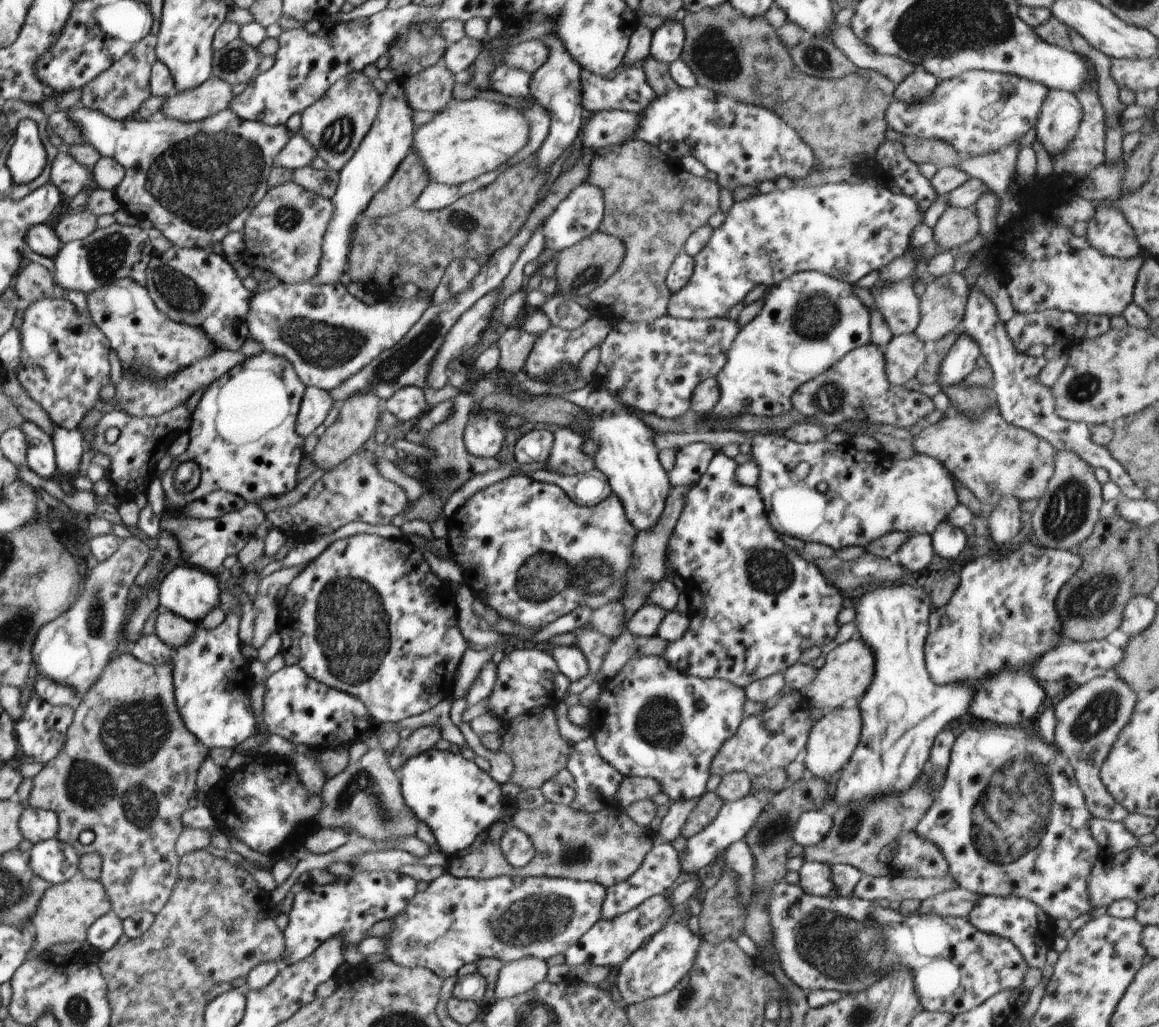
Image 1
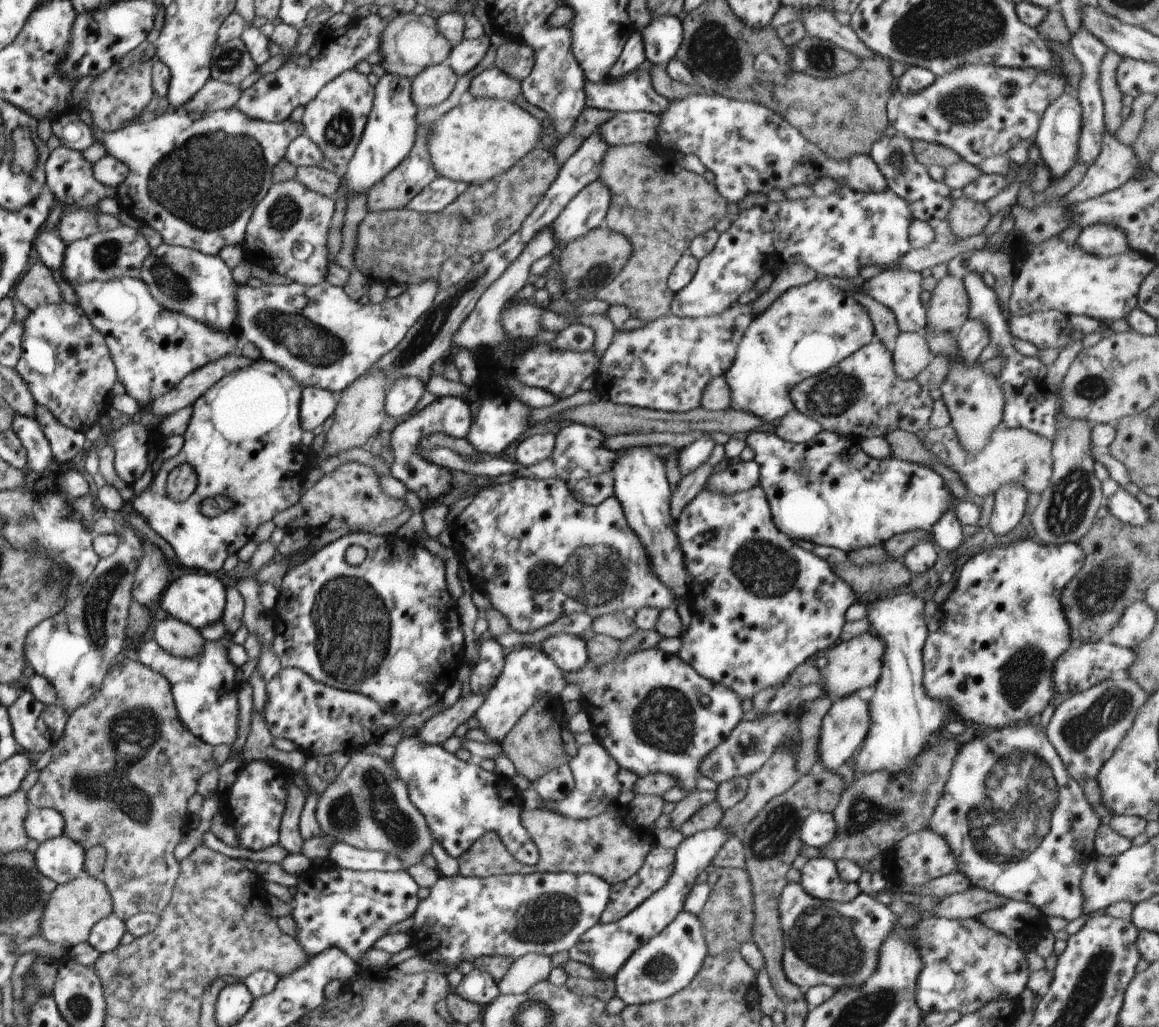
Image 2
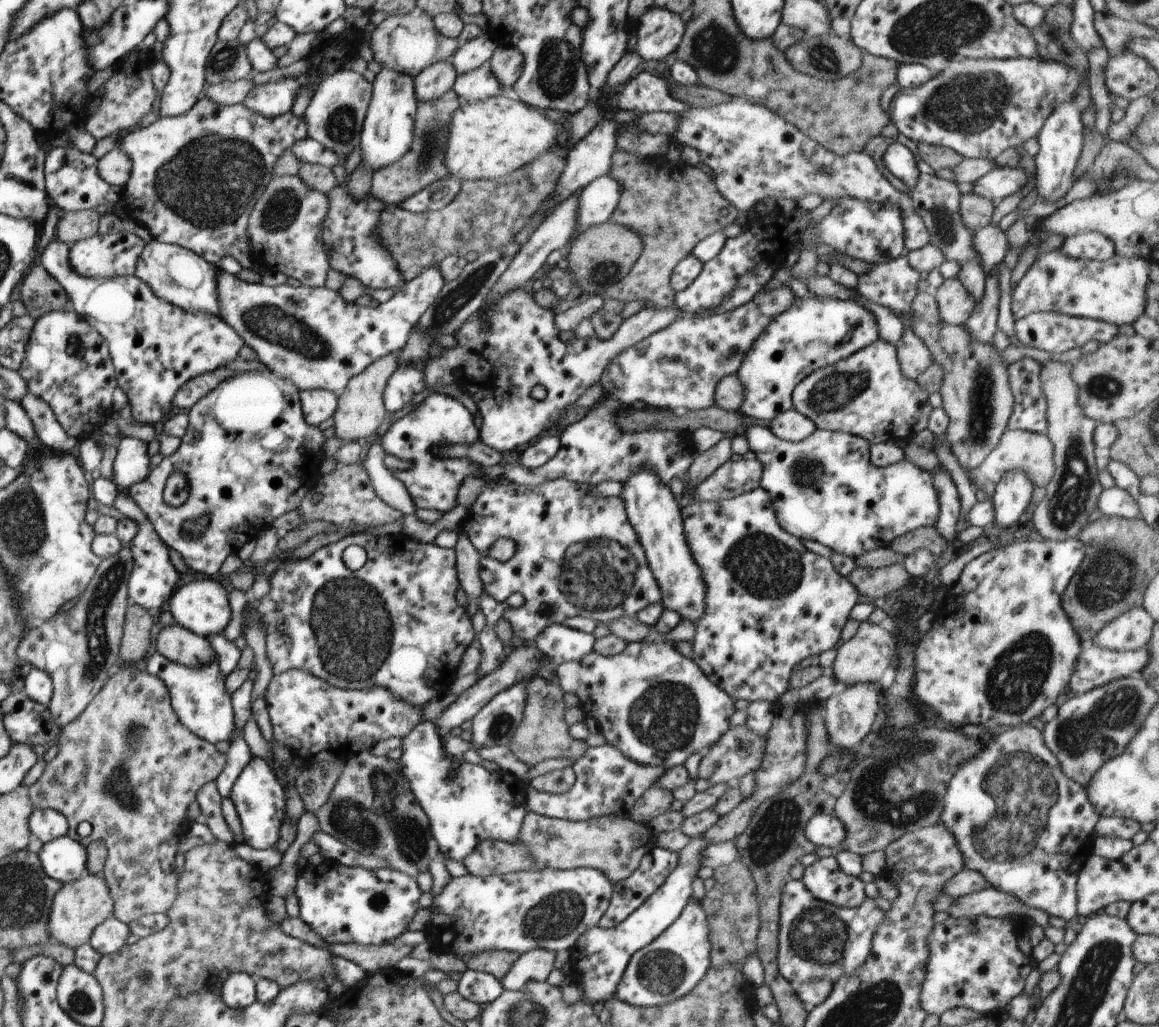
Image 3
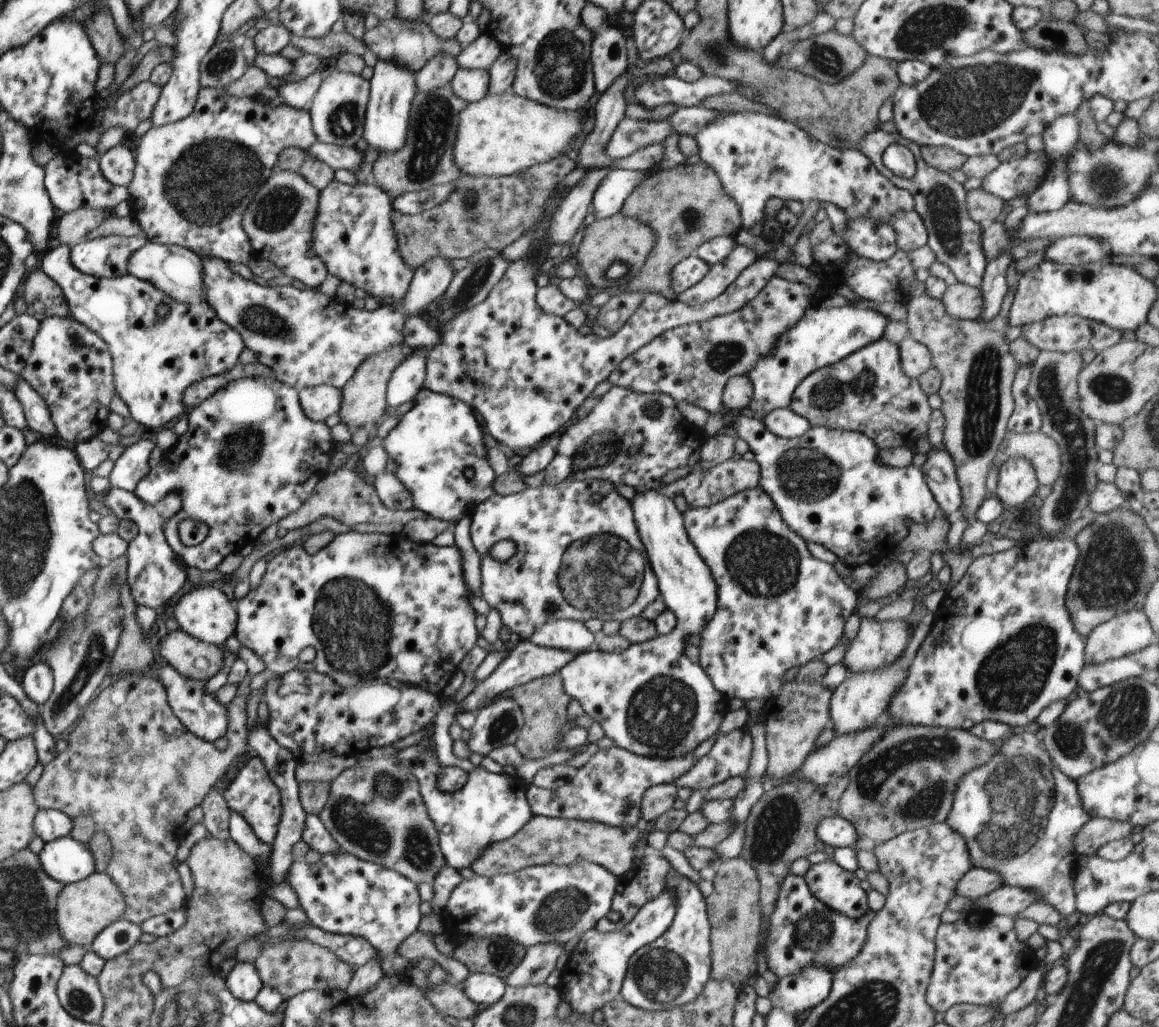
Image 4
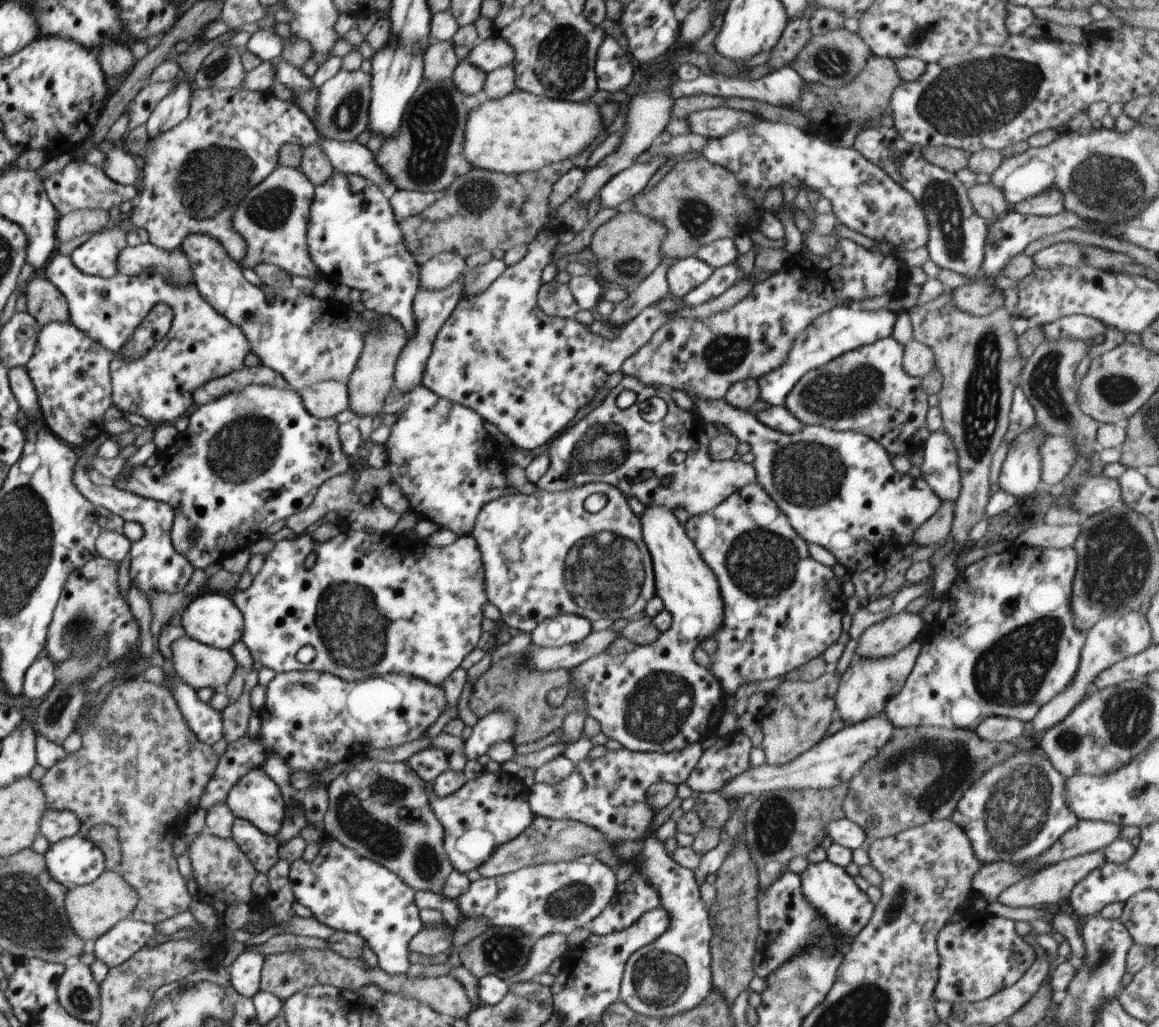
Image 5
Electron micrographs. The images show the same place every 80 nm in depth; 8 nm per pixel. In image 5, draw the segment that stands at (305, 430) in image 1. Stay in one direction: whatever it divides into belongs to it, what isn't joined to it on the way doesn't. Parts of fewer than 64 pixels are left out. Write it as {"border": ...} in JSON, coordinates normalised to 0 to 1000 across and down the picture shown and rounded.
{"border":[[[291,370],[276,371],[259,380],[264,399],[274,408],[289,407],[301,397],[299,373]]]}

